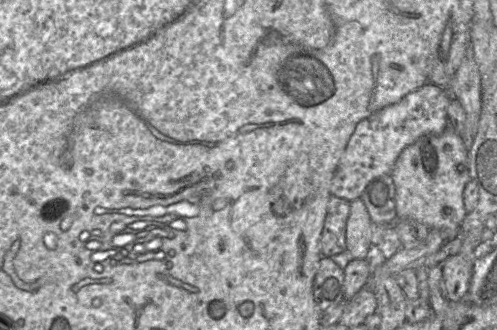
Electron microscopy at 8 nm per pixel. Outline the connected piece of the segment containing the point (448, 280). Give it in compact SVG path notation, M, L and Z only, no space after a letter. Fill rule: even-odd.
M460 253L448 257L442 263L443 279L449 301L465 299L473 274L474 259Z

